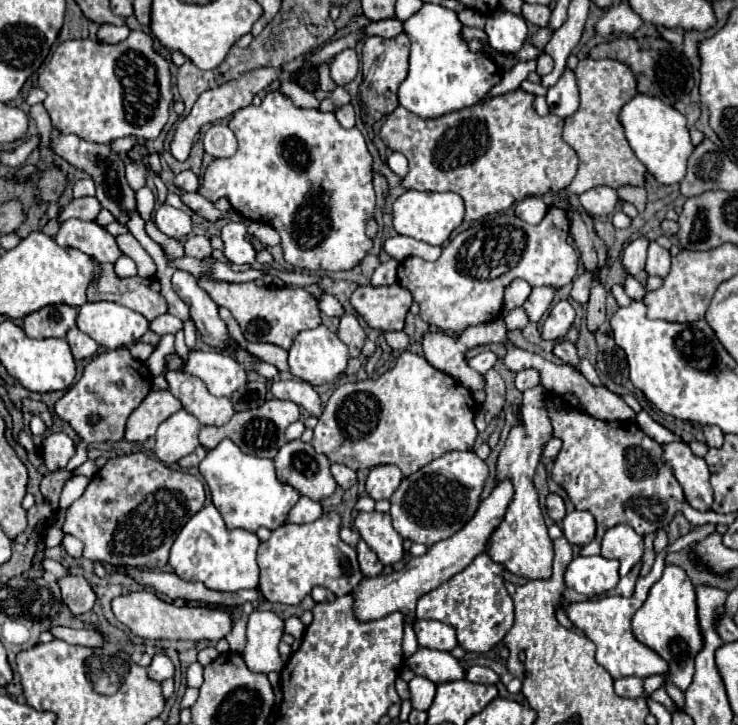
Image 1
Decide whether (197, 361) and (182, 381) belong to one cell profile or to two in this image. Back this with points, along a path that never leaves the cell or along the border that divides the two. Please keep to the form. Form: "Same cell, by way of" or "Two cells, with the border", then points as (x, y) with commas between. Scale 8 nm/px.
Two cells, with the border (167, 369), (185, 370), (200, 378), (210, 394), (217, 397), (230, 398)

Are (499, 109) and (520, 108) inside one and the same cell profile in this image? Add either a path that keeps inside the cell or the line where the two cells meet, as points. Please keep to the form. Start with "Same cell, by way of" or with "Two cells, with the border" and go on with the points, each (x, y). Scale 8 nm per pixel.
Same cell, by way of (507, 111)

